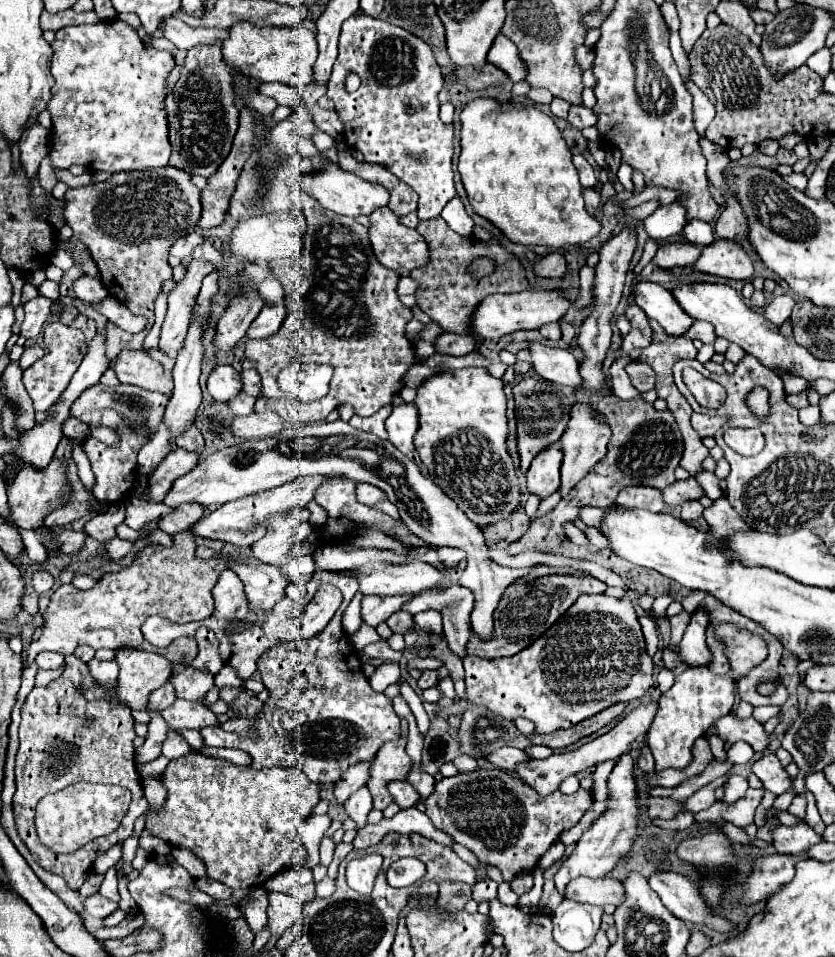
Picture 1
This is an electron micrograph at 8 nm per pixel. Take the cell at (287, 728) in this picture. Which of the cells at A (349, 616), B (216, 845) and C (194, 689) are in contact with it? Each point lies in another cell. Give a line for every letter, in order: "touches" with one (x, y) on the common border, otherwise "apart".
A: touches (342, 615)
B: touches (289, 767)
C: apart

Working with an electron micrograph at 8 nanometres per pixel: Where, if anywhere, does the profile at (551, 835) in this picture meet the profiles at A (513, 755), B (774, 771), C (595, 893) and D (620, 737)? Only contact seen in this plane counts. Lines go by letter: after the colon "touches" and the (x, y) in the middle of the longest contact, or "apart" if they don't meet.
A: touches (503, 769)
B: apart
C: apart
D: touches (532, 787)

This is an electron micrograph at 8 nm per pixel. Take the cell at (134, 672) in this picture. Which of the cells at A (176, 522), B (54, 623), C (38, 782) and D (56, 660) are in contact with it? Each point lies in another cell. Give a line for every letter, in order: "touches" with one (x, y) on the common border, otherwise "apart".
A: apart
B: touches (135, 646)
C: touches (121, 702)
D: apart

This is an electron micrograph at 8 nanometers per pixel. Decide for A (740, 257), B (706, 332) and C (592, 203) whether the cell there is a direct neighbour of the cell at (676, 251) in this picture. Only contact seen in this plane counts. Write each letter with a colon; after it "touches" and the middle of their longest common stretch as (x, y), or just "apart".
A: touches (696, 260)
B: apart
C: apart

